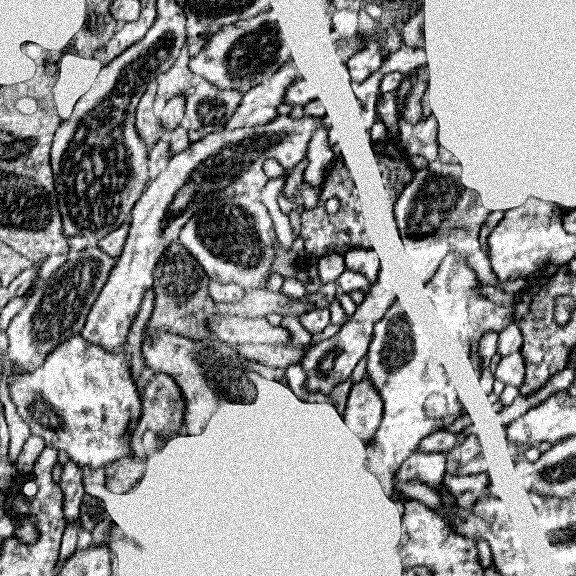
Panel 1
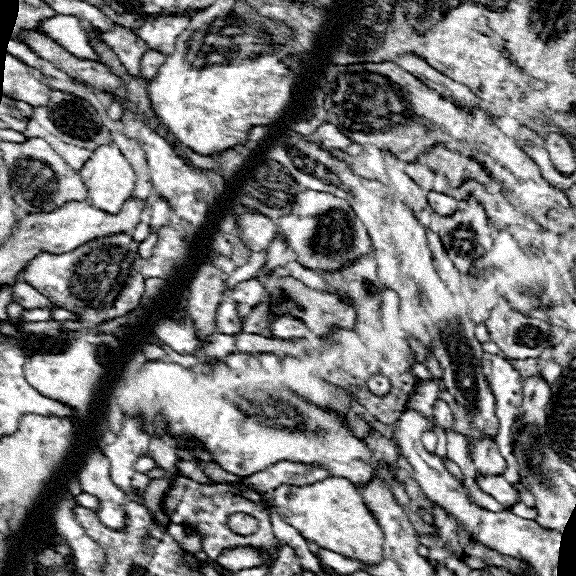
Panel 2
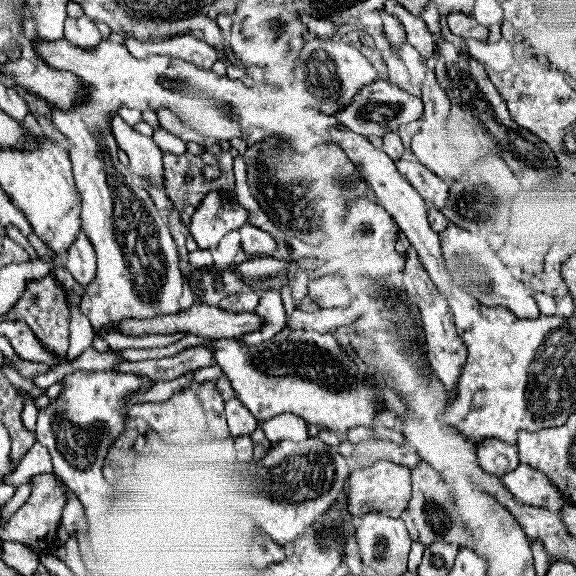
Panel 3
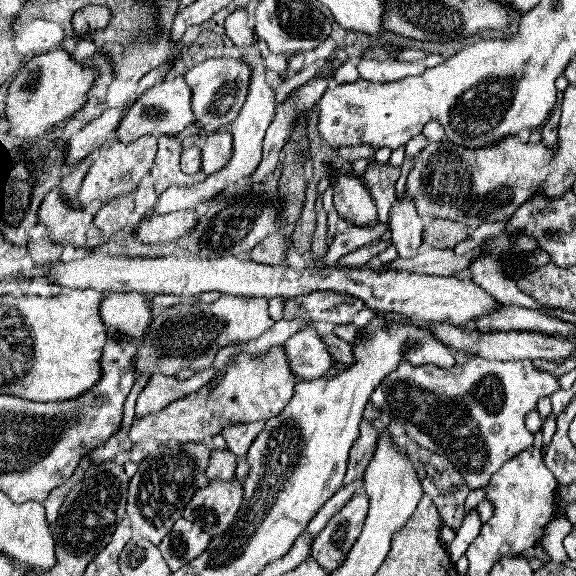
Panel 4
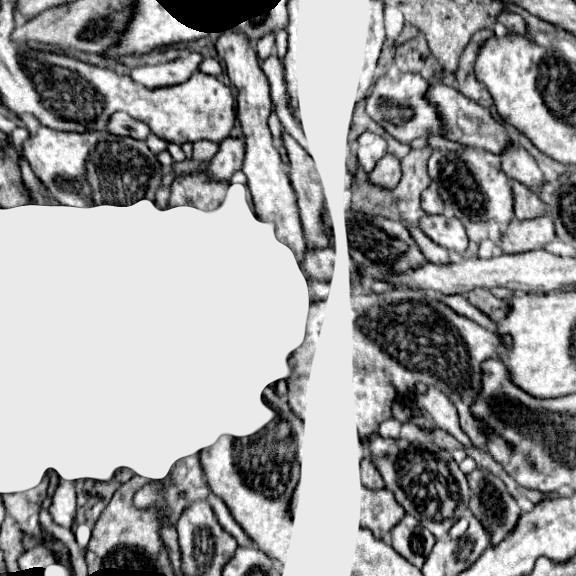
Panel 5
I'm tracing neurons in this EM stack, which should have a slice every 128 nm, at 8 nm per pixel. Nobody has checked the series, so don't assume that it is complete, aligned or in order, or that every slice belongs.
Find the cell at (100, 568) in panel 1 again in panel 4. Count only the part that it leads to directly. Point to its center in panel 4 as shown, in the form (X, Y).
(300, 460)

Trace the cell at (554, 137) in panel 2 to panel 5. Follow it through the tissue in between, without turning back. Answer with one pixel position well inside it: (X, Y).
(513, 22)

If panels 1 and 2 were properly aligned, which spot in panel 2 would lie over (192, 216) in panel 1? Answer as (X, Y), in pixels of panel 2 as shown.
(350, 213)

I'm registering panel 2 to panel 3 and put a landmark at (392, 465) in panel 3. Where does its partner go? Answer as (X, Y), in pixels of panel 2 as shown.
(128, 180)

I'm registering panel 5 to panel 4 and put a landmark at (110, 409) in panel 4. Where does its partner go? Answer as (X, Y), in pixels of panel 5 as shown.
(479, 410)

